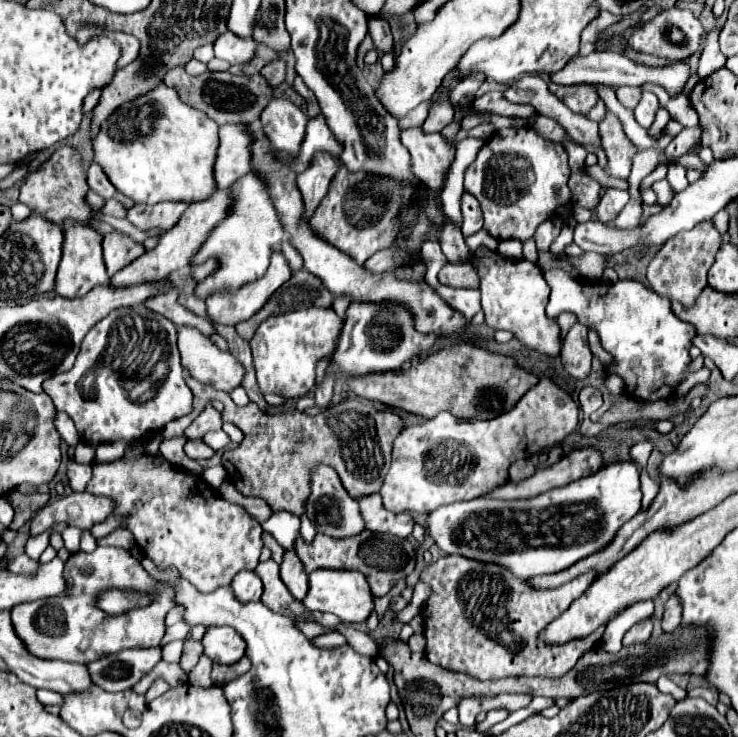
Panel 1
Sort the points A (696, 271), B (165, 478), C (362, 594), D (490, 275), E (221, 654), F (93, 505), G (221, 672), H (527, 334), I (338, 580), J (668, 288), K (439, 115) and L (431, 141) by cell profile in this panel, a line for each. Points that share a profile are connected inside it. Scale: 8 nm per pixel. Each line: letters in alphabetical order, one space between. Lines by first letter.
A J
B
C I
D H
E
F
G
K
L

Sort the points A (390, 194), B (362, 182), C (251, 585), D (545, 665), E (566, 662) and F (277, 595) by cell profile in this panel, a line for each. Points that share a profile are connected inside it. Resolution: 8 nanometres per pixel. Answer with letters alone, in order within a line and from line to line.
A B
C
D E
F

